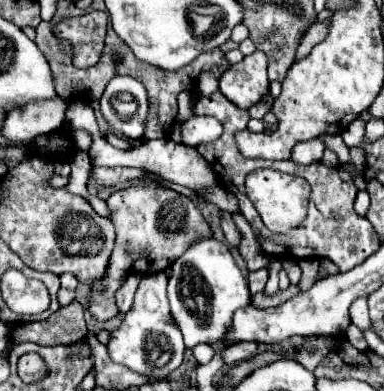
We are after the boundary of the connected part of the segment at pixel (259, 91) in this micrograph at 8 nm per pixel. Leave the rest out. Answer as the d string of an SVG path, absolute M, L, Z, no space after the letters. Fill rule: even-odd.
M261 51L231 65L219 81L219 91L239 109L249 109L269 93L267 57Z

